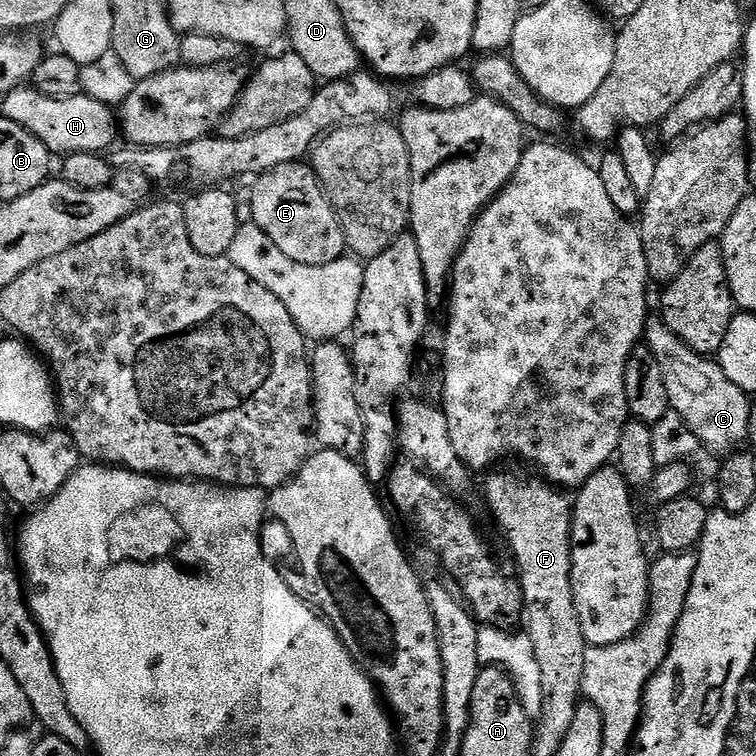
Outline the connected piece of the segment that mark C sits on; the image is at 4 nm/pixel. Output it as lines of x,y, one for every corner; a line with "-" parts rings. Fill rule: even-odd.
649,319
646,325
646,347
658,358
670,394
670,408
694,430
705,449
731,453
748,439
750,396
730,382
715,359
696,352
678,339
663,319
-
741,443
741,444
740,444

